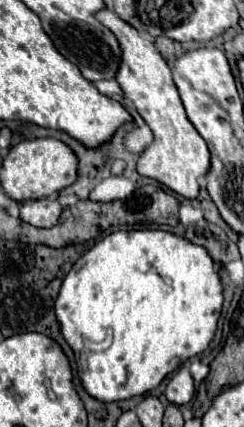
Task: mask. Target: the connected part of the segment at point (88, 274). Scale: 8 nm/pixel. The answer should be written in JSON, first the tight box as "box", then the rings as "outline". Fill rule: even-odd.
{"box":[55,229,223,401],"outline":[[[161,229],[117,231],[93,245],[67,273],[55,299],[55,317],[63,339],[75,353],[83,389],[97,401],[123,401],[143,395],[189,357],[203,353],[217,329],[223,307],[223,285],[209,253]]]}

